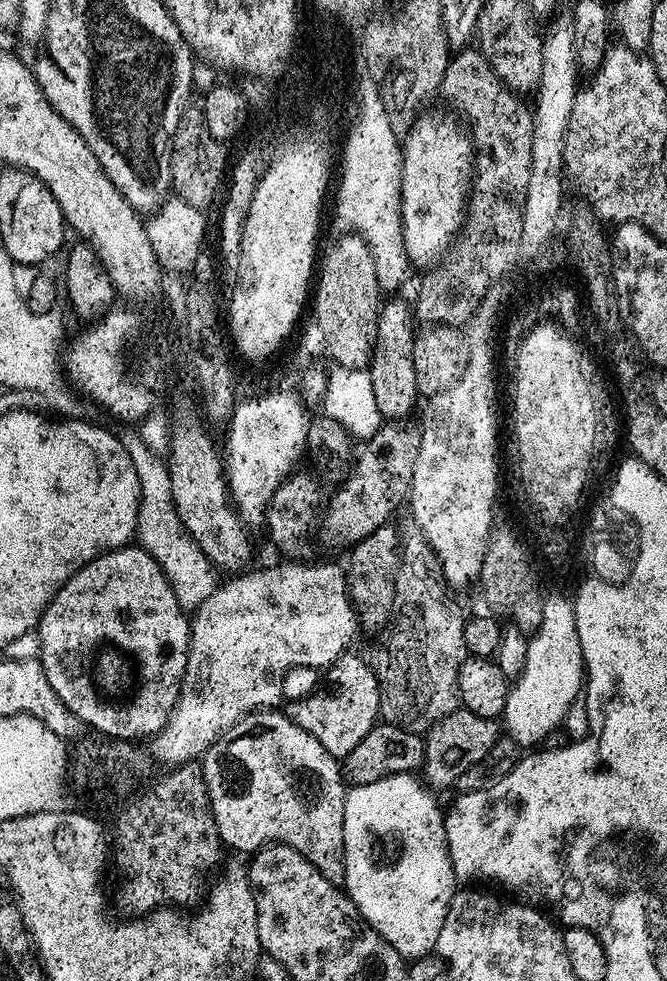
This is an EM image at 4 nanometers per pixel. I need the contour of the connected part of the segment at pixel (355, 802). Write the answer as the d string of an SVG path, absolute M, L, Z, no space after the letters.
M398 773L380 776L374 780L361 781L359 784L348 784L345 788L343 842L340 845L341 851L344 851L342 865L344 867L344 886L347 893L367 923L409 961L416 960L426 953L429 955L435 949L451 898L458 888L458 881L454 874L453 863L450 862L449 848L446 842L445 813L442 808L440 810L435 798L430 794L432 792L416 778L411 773Z

